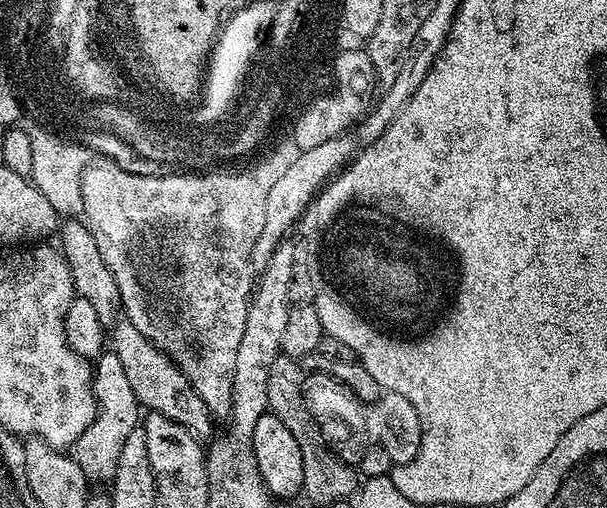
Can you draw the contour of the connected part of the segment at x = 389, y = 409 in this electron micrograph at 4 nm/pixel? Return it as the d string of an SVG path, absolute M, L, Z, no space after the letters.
M319 369L312 374L303 376L302 394L304 395L305 407L315 420L340 421L352 432L352 439L340 450L342 460L349 465L361 460L364 448L379 441L386 453L391 456L391 462L397 465L406 465L413 461L422 446L422 428L420 427L419 415L412 403L402 395L385 392L375 403L362 402L346 384L340 383L335 377L325 370Z

